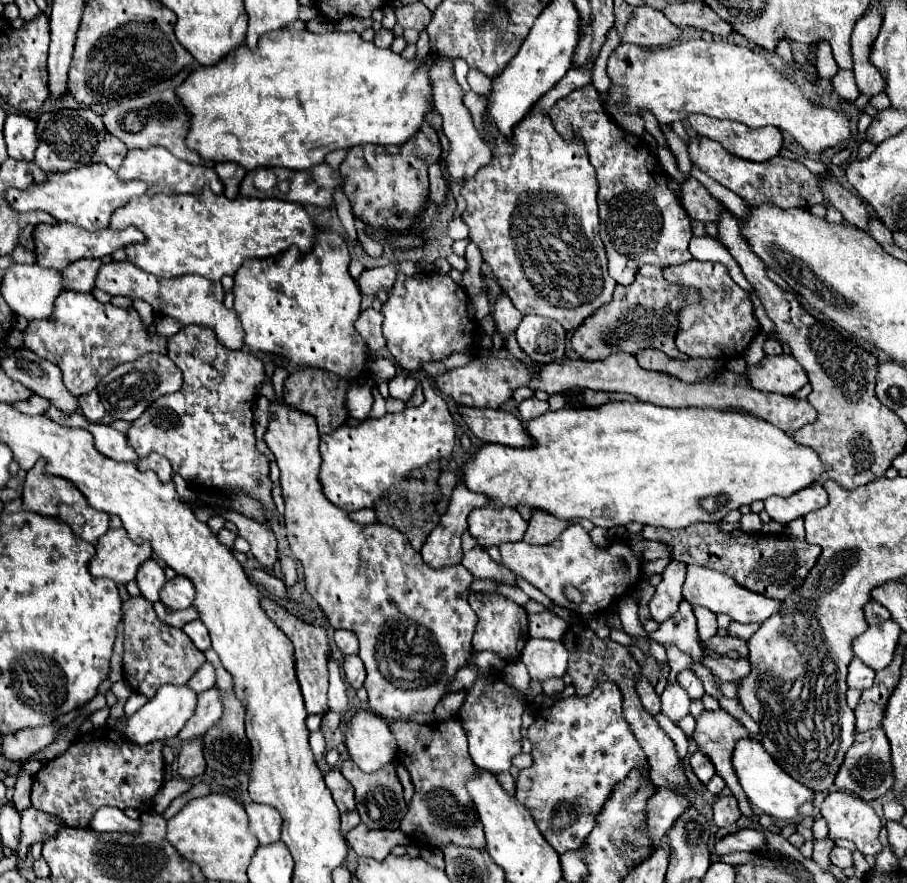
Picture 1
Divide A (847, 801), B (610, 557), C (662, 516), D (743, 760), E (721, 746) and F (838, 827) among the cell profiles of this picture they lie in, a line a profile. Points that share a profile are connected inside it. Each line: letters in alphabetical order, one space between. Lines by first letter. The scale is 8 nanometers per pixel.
A F
B
C
D
E

